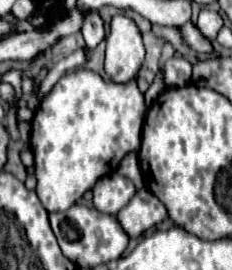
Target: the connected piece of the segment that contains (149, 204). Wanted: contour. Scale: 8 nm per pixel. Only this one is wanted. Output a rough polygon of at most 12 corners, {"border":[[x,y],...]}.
{"border":[[143,187],[117,213],[129,237],[167,219],[165,205]]}

